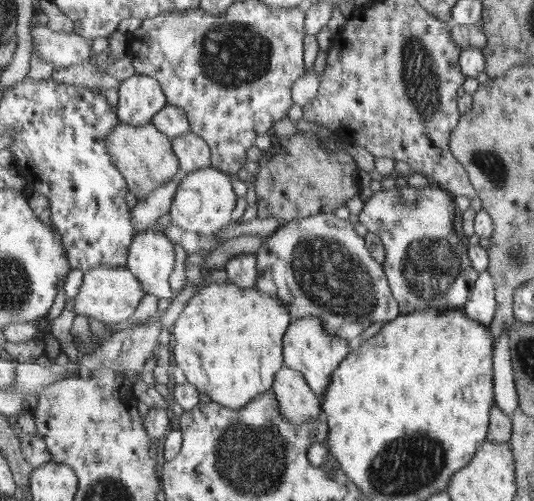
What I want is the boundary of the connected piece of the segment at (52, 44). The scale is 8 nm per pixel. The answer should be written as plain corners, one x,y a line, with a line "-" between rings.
36,22
31,28
34,37
34,52
43,61
50,61
55,67
71,67
88,62
94,55
91,41
80,34
56,32
46,24

